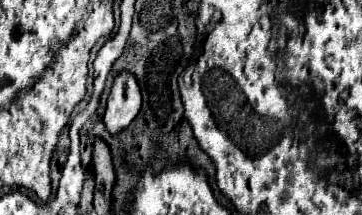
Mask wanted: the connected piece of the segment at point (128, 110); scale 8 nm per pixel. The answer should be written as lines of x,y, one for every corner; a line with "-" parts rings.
121,74
113,82
113,90
107,100
103,116
105,128
111,136
117,136
129,128
141,108
141,90
133,74

